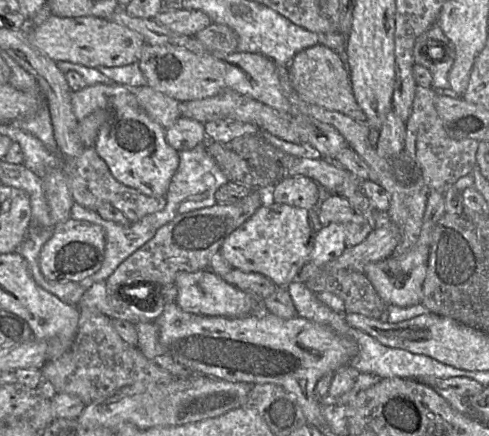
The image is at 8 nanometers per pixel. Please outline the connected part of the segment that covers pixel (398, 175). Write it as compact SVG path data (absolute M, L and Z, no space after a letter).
M277 64L277 71L281 91L289 102L297 107L301 113L335 127L344 137L348 146L359 154L370 170L376 175L378 184L380 184L389 195L390 205L386 212L386 216L400 232L399 242L391 256L400 256L408 252L417 242L421 232L426 210L426 201L429 194L429 188L424 181L418 163L406 150L396 154L385 154L384 156L381 156L377 148L373 147L369 142L371 127L367 123L358 122L341 112L328 110L324 107L316 106L304 101L292 86L287 66Z

